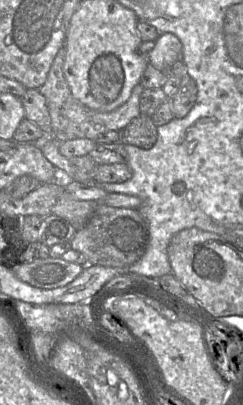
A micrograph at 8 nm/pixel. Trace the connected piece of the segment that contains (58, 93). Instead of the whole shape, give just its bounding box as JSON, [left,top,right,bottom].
[38,47,144,142]

